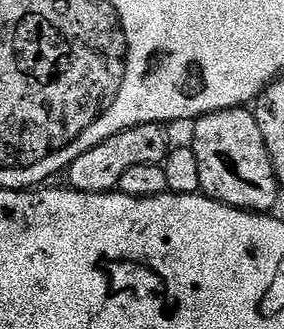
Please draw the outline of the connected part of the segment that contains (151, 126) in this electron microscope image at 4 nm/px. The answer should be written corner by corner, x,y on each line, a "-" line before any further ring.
148,123
142,127
132,127
126,131
115,133
115,137
107,137
99,145
87,149
78,159
68,167
68,186
83,193
103,193
117,191
119,177
131,169
131,165
164,164
166,155
171,150
169,135
164,126
159,123

